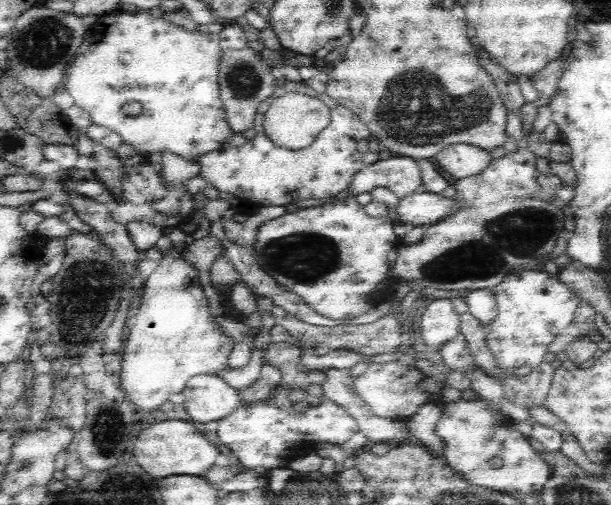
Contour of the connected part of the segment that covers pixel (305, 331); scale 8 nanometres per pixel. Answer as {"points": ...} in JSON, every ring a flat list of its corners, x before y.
{"points":[[287,314,277,321,291,335,292,342,301,350,314,349,317,354,327,355,333,350,349,350,362,356,373,356,378,353,393,354,404,347,402,328,392,315,384,315,374,322,360,325,336,324,335,326,312,326,295,315]]}

